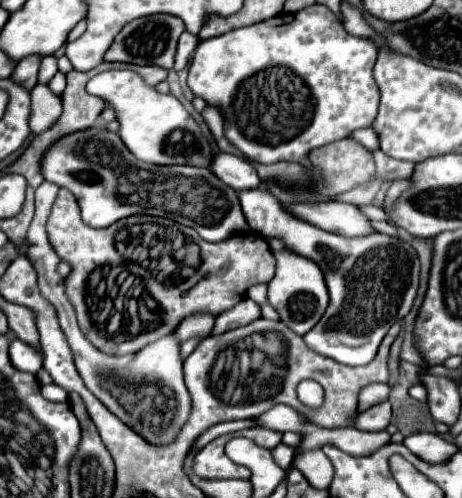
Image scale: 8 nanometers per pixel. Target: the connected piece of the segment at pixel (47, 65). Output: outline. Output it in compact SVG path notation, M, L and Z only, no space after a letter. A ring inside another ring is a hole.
M55 55L43 57L39 67L39 83L49 83L55 73L57 73L57 57Z

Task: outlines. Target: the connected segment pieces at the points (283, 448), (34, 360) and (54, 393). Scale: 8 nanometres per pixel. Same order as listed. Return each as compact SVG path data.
M279 443L277 447L271 449L271 455L273 455L273 459L275 459L275 463L277 463L279 467L289 469L289 465L291 465L291 461L293 461L293 455L295 455L295 449L289 447L289 445L285 445L285 443Z
M17 337L9 343L9 359L15 369L33 375L43 367L43 357L35 349L27 347L27 343L19 341Z
M55 383L41 385L41 395L43 395L47 401L67 401L67 391L61 389L61 387L55 385Z

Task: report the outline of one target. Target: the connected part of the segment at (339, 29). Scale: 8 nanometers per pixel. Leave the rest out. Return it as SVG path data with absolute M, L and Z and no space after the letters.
M311 5L307 9L303 9L301 13L281 13L277 17L271 17L267 21L261 21L261 23L255 23L255 25L247 25L247 27L239 27L231 33L225 33L225 35L219 35L219 37L211 37L211 39L205 39L197 45L195 49L195 55L193 55L193 61L189 65L189 87L195 95L199 95L201 99L205 99L209 105L215 105L221 109L223 117L225 117L225 137L251 161L259 161L259 163L277 163L277 161L299 161L299 163L305 163L307 161L307 155L309 151L321 147L321 145L327 145L327 143L333 143L333 141L339 141L343 137L349 137L355 129L363 129L363 127L371 127L373 121L375 121L375 115L377 115L377 105L379 105L379 87L373 79L373 65L377 61L377 49L375 49L375 43L373 41L367 41L367 39L357 39L357 37L351 37L341 21L325 7L325 5Z

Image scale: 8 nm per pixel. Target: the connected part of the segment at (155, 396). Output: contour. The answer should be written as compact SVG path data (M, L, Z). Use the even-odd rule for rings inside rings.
M43 181L37 187L35 217L31 221L27 237L23 241L27 247L25 249L27 259L31 261L31 265L37 271L39 291L57 309L59 325L67 337L67 343L73 351L75 367L77 367L79 375L83 377L83 383L87 385L87 389L103 405L107 405L107 409L115 417L119 417L125 425L129 425L135 433L139 433L149 445L155 445L155 447L171 445L191 415L191 395L183 383L179 345L175 341L175 335L171 333L171 335L151 343L147 349L141 349L139 353L133 353L127 357L111 357L111 355L99 353L99 349L95 349L87 339L83 339L83 333L75 321L75 311L71 309L71 303L65 295L63 277L57 273L57 265L61 259L51 249L51 245L47 241L47 233L45 233L45 221L49 217L49 211L57 197L57 191L59 191L59 187L55 183L47 183L47 181ZM121 409L125 411L125 415L121 415Z

